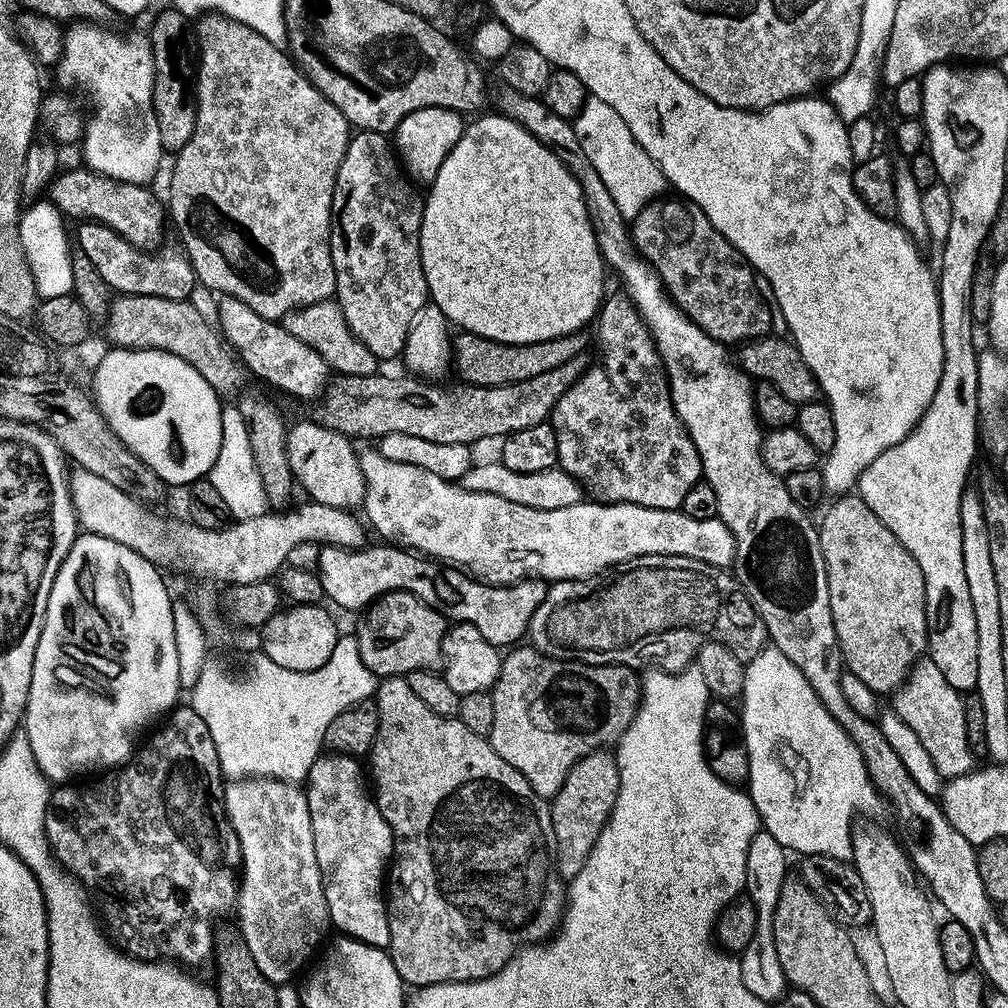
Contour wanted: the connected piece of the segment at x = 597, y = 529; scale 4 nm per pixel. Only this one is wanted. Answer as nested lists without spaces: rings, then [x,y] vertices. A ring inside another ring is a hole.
[[[375,447],[365,452],[363,449],[359,457],[366,486],[362,512],[368,515],[367,523],[370,528],[372,523],[373,530],[381,536],[379,539],[437,561],[457,564],[481,584],[507,586],[529,578],[545,582],[584,580],[588,576],[599,577],[607,564],[622,566],[635,557],[651,555],[690,557],[709,563],[714,568],[723,567],[722,564],[731,565],[735,561],[736,540],[719,517],[696,519],[679,509],[658,510],[634,503],[581,502],[574,506],[562,506],[558,510],[534,510],[530,506],[518,506],[518,502],[509,502],[498,494],[470,492],[459,483],[438,478],[438,474],[430,474],[430,470],[422,470],[422,466],[387,460]]]

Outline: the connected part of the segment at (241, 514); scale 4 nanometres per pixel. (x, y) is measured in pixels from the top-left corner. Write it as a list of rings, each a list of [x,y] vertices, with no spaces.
[[[228,404],[221,407],[222,414],[222,446],[219,447],[218,458],[215,459],[208,479],[222,500],[226,502],[229,515],[235,520],[255,518],[267,513],[269,509],[265,487],[254,464],[253,450],[250,449],[249,431],[246,430],[245,419],[237,405]]]

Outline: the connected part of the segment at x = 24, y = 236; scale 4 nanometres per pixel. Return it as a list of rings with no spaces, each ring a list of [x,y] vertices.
[[[40,198],[29,204],[32,205],[29,208],[27,205],[20,213],[20,241],[28,269],[34,278],[37,297],[40,300],[62,298],[71,293],[74,282],[70,264],[70,232],[64,229],[65,217],[52,205],[51,199]]]

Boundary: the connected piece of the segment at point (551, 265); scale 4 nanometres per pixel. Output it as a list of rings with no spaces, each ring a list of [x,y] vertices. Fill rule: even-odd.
[[[499,114],[493,116],[481,115],[465,127],[461,140],[449,152],[442,162],[437,177],[431,182],[426,192],[424,202],[424,217],[420,231],[420,257],[422,270],[426,274],[428,294],[431,303],[437,304],[442,314],[457,329],[473,332],[487,340],[503,344],[537,344],[543,340],[553,340],[571,332],[579,332],[585,326],[595,321],[602,301],[605,299],[604,271],[606,265],[604,256],[596,241],[596,232],[592,228],[592,220],[588,217],[584,194],[580,184],[570,174],[570,170],[542,142],[538,142],[522,126]]]

